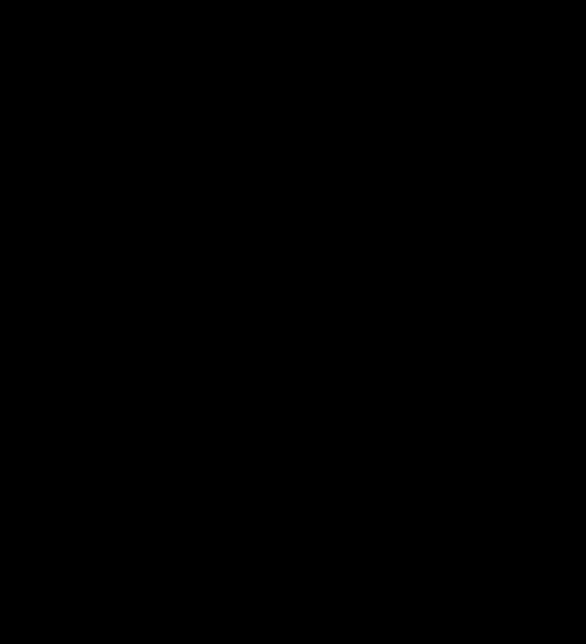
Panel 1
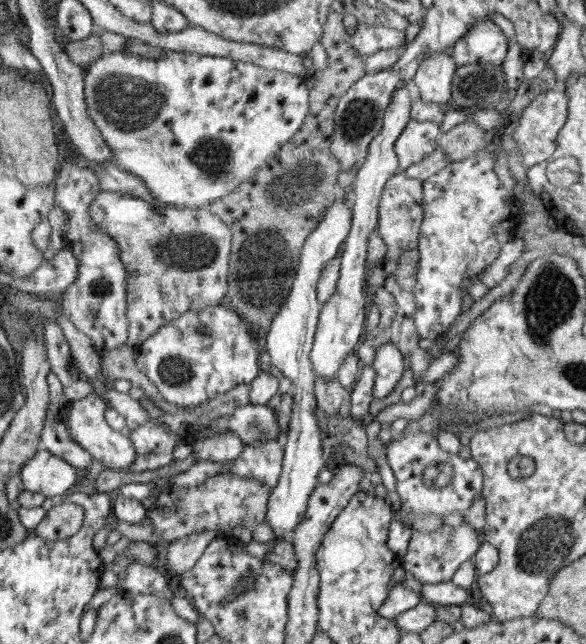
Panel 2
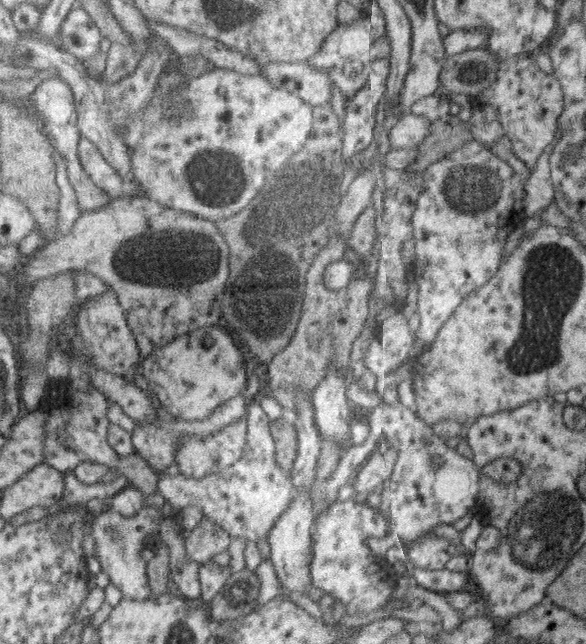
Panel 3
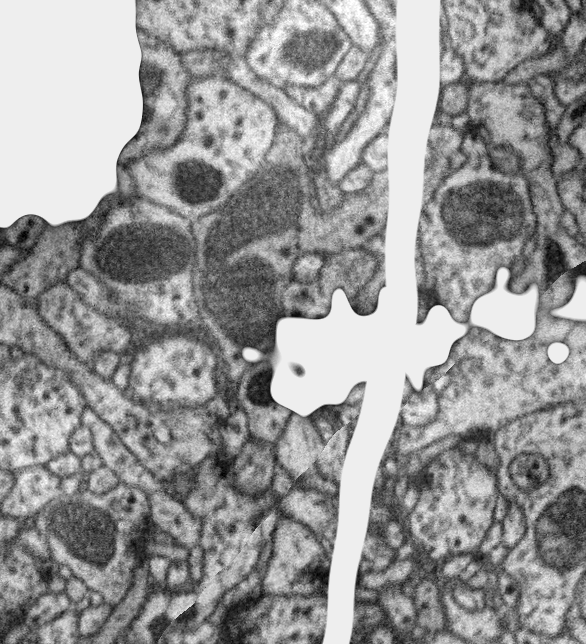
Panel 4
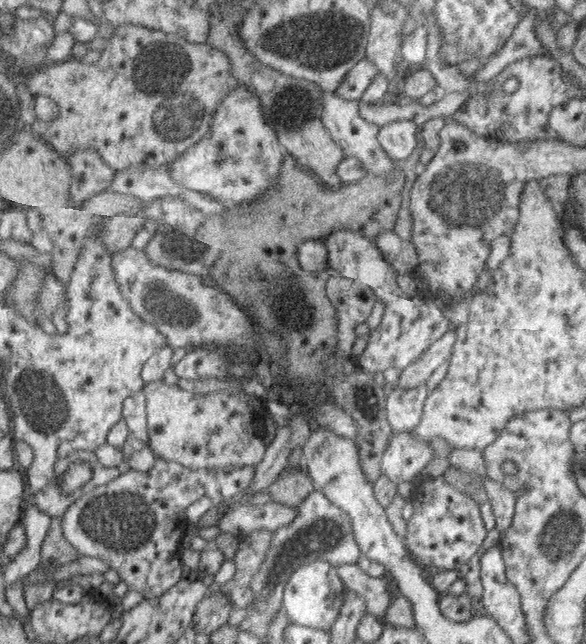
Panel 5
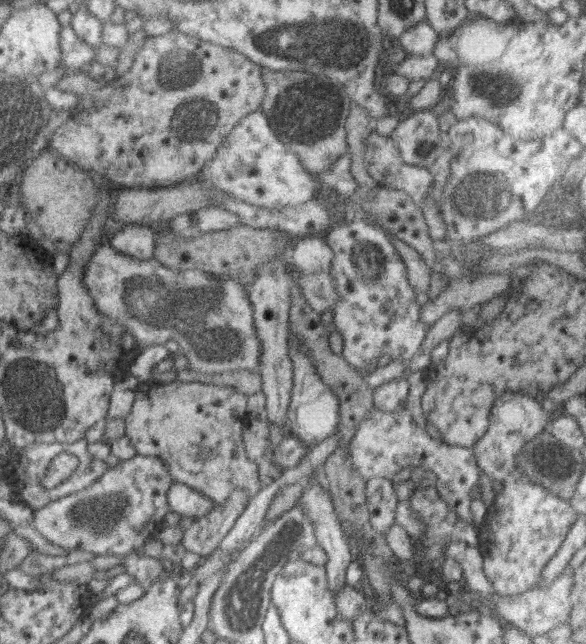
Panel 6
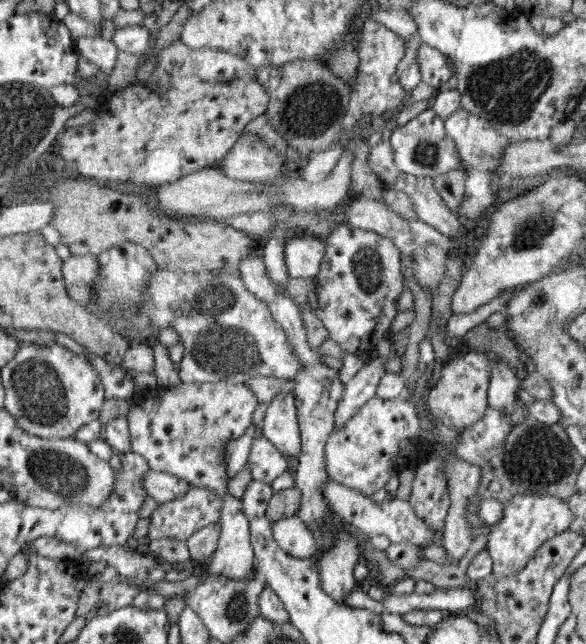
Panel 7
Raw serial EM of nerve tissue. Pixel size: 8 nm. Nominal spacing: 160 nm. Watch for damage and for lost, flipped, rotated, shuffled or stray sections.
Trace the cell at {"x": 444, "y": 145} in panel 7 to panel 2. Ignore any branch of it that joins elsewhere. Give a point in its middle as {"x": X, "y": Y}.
{"x": 417, "y": 142}

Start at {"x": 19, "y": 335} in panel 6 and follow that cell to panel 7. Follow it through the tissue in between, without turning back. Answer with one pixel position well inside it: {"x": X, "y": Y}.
{"x": 51, "y": 392}

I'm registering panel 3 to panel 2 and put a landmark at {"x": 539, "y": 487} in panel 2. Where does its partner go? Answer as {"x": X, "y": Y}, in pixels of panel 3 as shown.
{"x": 537, "y": 475}

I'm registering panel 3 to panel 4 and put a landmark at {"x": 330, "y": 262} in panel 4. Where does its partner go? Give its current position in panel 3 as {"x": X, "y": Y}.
{"x": 355, "y": 265}

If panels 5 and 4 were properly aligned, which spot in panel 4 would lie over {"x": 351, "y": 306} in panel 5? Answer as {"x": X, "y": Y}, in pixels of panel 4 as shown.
{"x": 312, "y": 312}

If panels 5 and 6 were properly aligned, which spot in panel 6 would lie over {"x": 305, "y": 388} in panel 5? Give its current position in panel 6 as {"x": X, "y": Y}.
{"x": 290, "y": 385}

